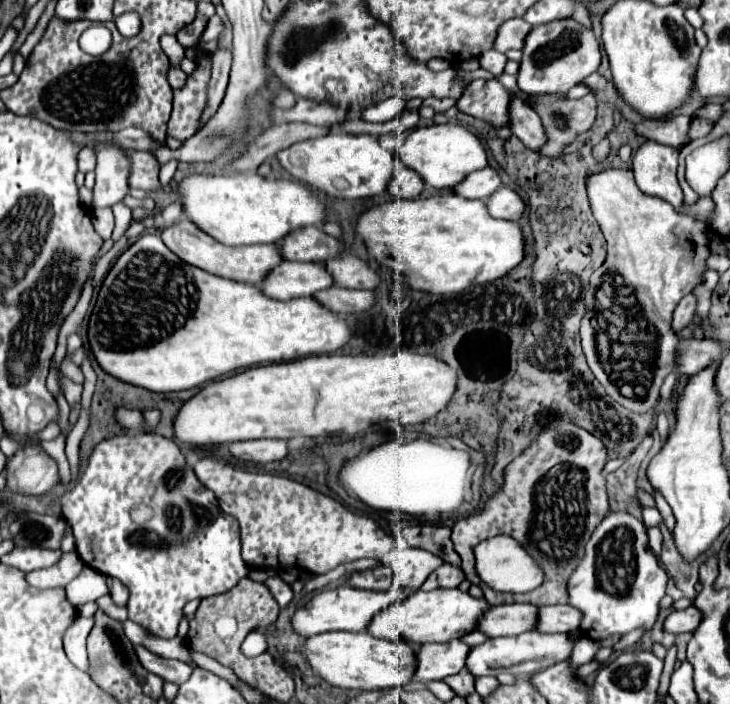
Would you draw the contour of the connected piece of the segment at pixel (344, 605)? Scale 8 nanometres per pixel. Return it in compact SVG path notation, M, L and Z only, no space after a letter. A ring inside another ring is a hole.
M392 585L390 591L364 591L354 587L338 587L338 589L324 589L320 595L316 593L304 607L296 609L292 615L292 629L302 637L312 637L326 631L364 631L366 625L372 621L372 617L382 611L384 607L408 597L410 591L396 589Z

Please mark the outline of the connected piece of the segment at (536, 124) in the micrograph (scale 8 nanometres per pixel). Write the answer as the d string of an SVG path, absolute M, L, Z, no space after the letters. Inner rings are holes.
M512 99L510 103L510 129L532 151L540 151L546 143L546 133L538 113L522 99Z

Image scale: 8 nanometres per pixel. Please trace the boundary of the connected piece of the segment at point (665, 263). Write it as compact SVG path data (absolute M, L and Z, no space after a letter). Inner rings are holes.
M626 167L606 169L592 175L588 179L588 199L608 241L608 253L606 261L592 273L582 291L582 301L586 307L586 315L580 323L582 351L594 377L604 385L606 393L624 407L644 413L656 403L664 377L674 369L678 337L670 327L672 311L678 301L702 281L702 273L706 269L704 261L708 257L708 239L704 235L706 225L678 215L670 203L658 197L644 195L634 183L632 171ZM622 387L632 387L632 397L622 395Z

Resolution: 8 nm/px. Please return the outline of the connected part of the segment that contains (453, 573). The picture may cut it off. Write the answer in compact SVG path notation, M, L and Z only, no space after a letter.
M440 565L434 573L430 573L430 577L424 581L422 589L424 591L432 591L432 589L454 589L464 581L464 573L460 567L456 565Z

